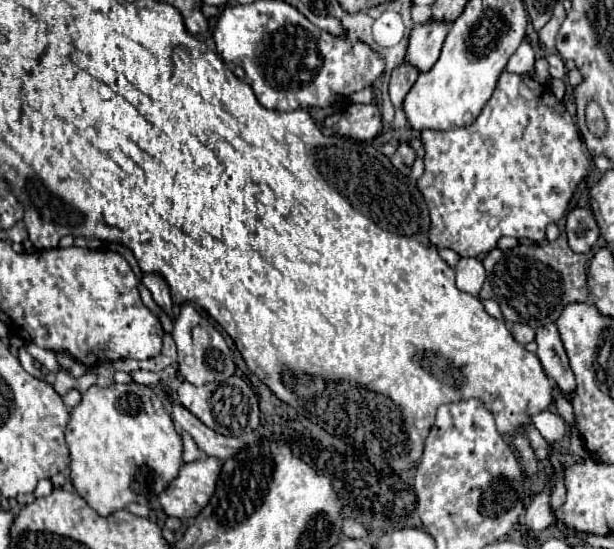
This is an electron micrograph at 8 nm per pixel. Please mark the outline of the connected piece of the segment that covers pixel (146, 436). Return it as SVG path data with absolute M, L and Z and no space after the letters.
M93 384L89 390L81 394L81 402L71 412L71 424L67 424L67 446L71 452L71 480L79 496L87 500L87 504L97 514L111 514L115 510L125 508L129 502L139 504L155 504L157 496L167 488L167 482L175 478L179 466L183 464L181 452L183 442L175 430L175 424L169 412L163 408L161 398L143 384L109 384L97 386Z

